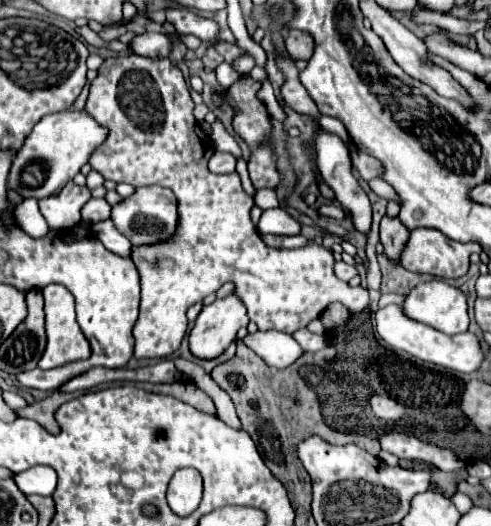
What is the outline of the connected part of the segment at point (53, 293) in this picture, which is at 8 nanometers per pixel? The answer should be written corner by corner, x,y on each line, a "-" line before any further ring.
52,283
52,285
44,287
42,293
44,293
44,301
46,301
44,311
46,311
48,345
46,345
46,351
44,351
42,359
40,359
40,367
42,369
52,369
57,363
82,360
84,355
90,355
90,343
86,341
84,333
80,331
80,327
76,323
72,293
66,287
58,285
58,283

